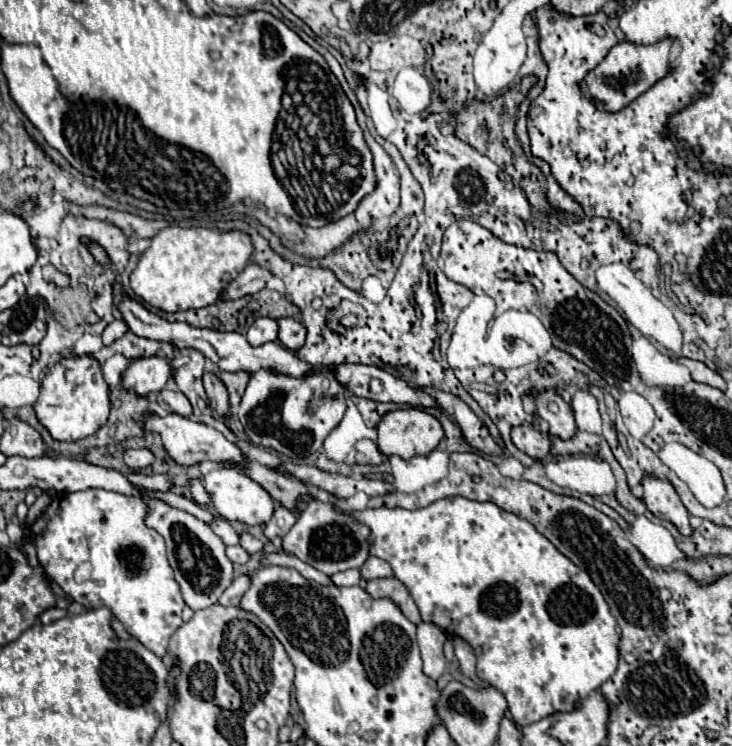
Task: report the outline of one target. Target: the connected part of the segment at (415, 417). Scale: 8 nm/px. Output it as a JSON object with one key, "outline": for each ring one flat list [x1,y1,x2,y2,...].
{"outline":[[403,409,403,411,389,411,381,417,377,425,375,443,377,443,377,449,387,457,399,455,401,459,411,459,413,455,427,455,439,445,441,439,443,439,443,429,433,415,419,409]]}

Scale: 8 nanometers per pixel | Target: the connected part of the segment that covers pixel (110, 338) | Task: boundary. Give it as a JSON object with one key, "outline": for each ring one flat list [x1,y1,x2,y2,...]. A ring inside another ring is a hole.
{"outline":[[119,319,119,321,111,321,107,327,105,327,105,331,103,331,103,343,105,345,111,345,113,341,117,341,117,339,121,339,121,335,125,335,127,333,127,325,125,325,125,321,123,319]]}

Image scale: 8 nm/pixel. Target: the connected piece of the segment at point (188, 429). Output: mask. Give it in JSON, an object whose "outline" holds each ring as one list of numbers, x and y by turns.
{"outline":[[147,413,145,421,143,421,143,429,147,433,159,435,163,441,163,447,167,449,167,453,171,455,171,459,175,459,181,465,197,465,199,461,215,461,215,463,229,463,229,465,237,465,243,459,241,449,227,441,223,437,223,433,219,433,217,429,211,429,199,421,193,421,189,417,177,415,177,413,169,413,169,415,157,415,157,413]]}

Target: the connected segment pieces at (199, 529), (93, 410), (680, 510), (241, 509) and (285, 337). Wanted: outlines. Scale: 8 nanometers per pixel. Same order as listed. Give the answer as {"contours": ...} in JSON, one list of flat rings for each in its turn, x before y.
{"contours":[[[157,501,155,507,149,511,145,519,147,527,155,529,167,545,167,559,169,565,173,567,173,577,177,579,185,603,197,611,211,607,217,603,225,587,231,585,233,579,233,563,225,555,225,545,223,541,211,531,209,525,201,523,187,511,179,511,175,507,169,507,163,501]],[[63,357,57,365,49,369,45,379,41,381,41,395,33,405,39,423,49,431,53,441,81,441,93,435,101,425,107,423,109,417,109,387,101,377,99,363,91,357]],[[645,477,645,505,647,509,659,517,671,521,681,535,691,535,693,529,689,525,689,513,685,505,681,503,679,495,675,493,673,485,669,481,659,481,657,477]],[[233,467,215,469,213,473,203,477,203,485,205,485,205,491,211,497,215,511,227,521,239,521,239,523,245,523,245,525,263,525,273,515,275,503,269,497,269,493,261,485,251,481,245,473,241,473]],[[279,319,279,341,289,351,299,351,305,343,305,327,295,319]]]}

